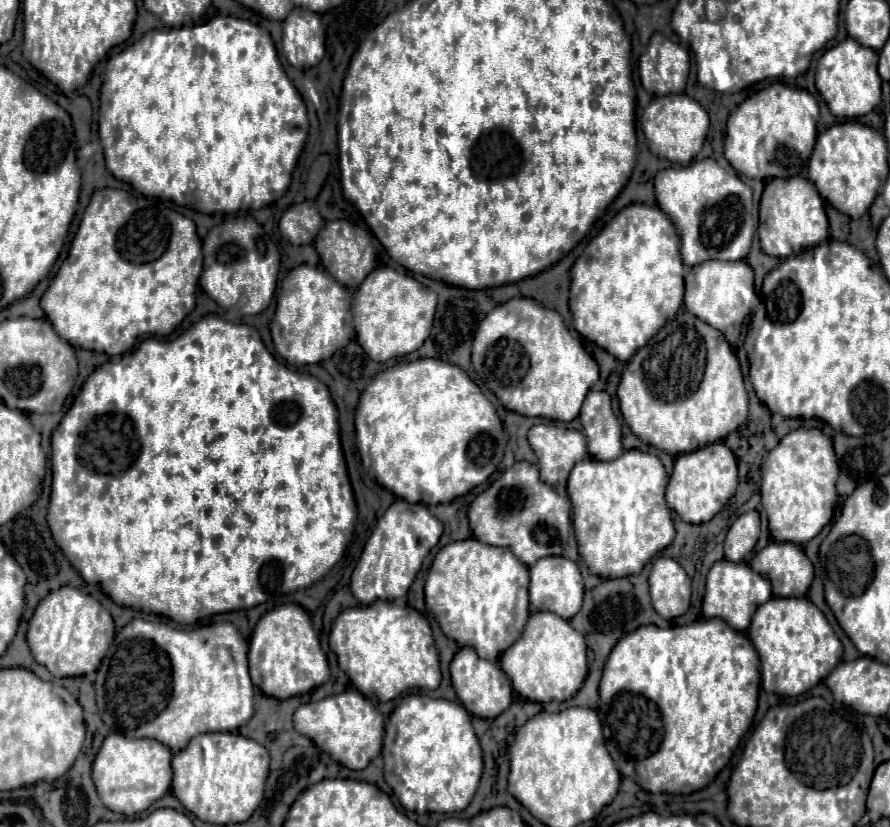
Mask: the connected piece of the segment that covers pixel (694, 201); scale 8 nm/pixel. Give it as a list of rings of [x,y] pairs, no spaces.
[[[705,158],[699,162],[693,162],[689,166],[677,166],[677,168],[665,168],[657,172],[655,176],[655,196],[657,196],[657,206],[675,220],[675,226],[679,228],[679,238],[681,238],[681,256],[687,266],[701,264],[703,260],[745,260],[751,248],[751,240],[755,234],[753,226],[753,216],[743,216],[743,222],[739,226],[739,232],[733,234],[727,246],[721,248],[709,248],[703,242],[701,236],[701,226],[703,226],[703,212],[715,208],[719,200],[725,200],[727,196],[739,196],[743,200],[743,208],[751,208],[751,188],[735,174],[725,172],[713,158]]]

